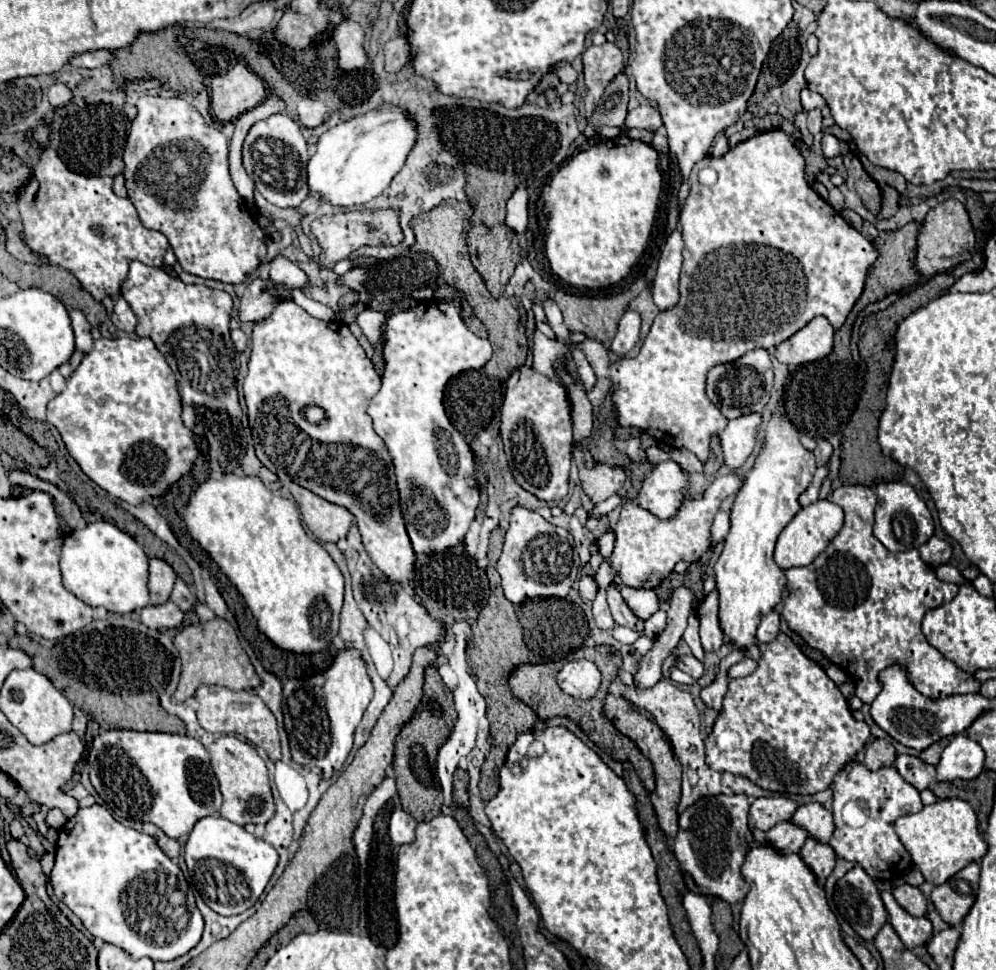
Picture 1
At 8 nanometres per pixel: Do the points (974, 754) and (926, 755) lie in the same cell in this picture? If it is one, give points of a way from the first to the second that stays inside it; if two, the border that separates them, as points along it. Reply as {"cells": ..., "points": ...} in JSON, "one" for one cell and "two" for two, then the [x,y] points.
{"cells":"two","points":[[935,766],[937,766],[937,764],[940,762],[941,752],[944,752],[945,746],[947,746],[948,739]]}

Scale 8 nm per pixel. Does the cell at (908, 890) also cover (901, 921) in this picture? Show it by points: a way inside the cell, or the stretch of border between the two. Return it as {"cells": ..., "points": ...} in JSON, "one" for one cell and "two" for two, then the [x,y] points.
{"cells":"two","points":[[892,890],[892,893],[894,894],[896,901],[906,911],[908,911],[908,913],[912,915],[912,917],[927,916]]}

